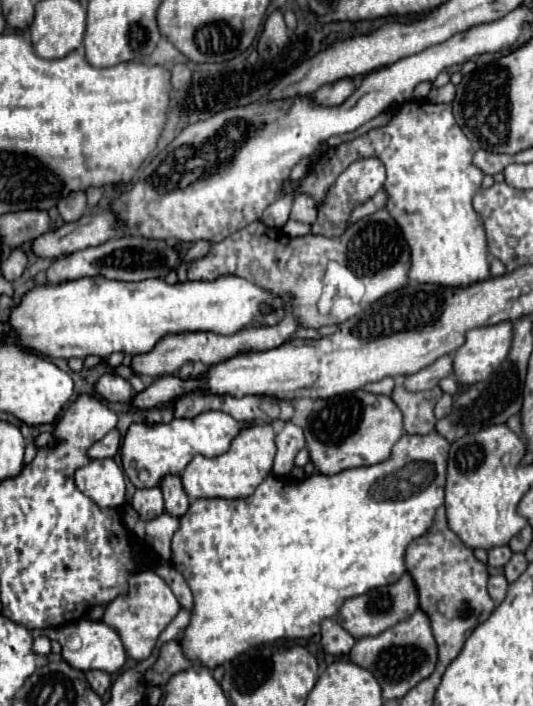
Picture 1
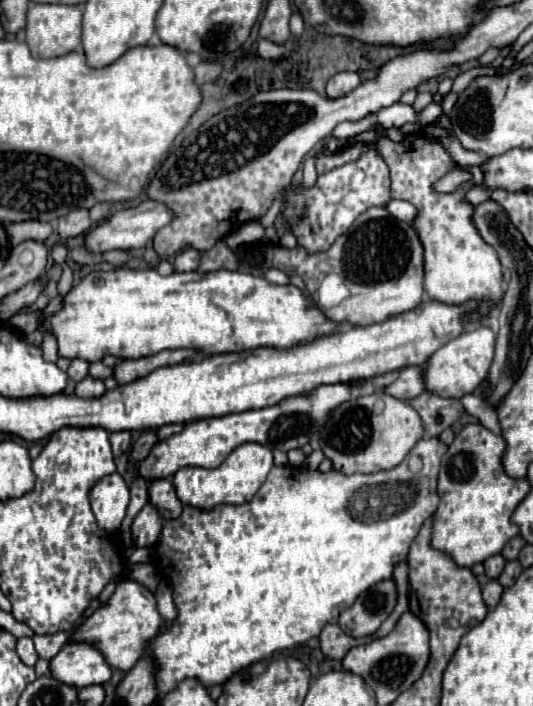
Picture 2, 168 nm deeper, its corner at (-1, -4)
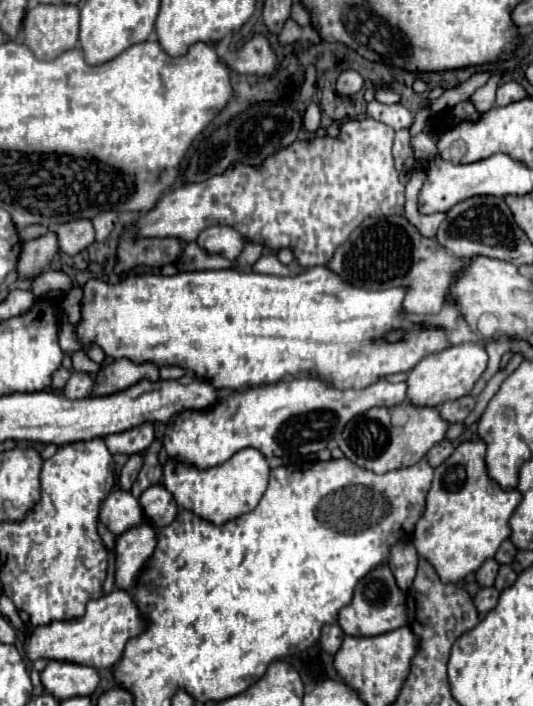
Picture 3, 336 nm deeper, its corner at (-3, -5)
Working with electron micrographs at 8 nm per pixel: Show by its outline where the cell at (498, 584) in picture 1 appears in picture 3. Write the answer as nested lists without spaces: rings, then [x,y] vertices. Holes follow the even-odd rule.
[[[482,587],[482,589],[476,593],[474,605],[476,605],[478,613],[480,613],[480,619],[482,619],[488,611],[492,611],[492,607],[496,607],[498,597],[500,597],[500,593],[498,593],[494,587]]]

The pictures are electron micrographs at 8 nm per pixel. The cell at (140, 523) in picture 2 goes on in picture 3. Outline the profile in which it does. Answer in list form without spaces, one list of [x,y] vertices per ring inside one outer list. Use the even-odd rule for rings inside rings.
[[[142,523],[116,539],[116,573],[114,585],[132,591],[138,573],[156,547],[156,533],[150,523]]]

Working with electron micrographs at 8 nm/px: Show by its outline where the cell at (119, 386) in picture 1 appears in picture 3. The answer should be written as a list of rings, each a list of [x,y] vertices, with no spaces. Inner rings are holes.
[[[72,371],[70,379],[68,379],[66,387],[64,387],[64,397],[66,399],[84,399],[84,397],[90,397],[92,395],[92,387],[94,387],[94,381],[90,379],[88,373]]]

